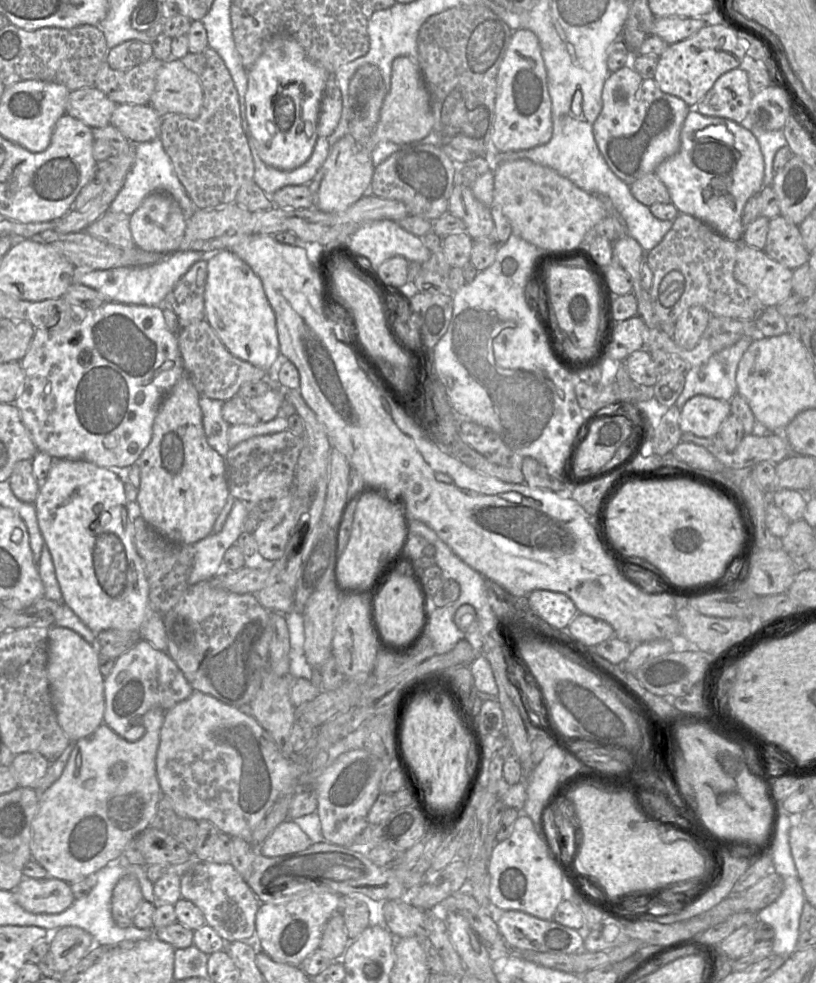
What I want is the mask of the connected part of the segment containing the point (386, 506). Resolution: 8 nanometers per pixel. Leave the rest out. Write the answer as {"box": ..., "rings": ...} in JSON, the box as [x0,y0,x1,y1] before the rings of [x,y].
{"box":[336,494,405,591],"rings":[[[366,494],[357,503],[346,548],[340,554],[336,575],[346,591],[370,591],[389,563],[403,550],[405,534],[400,510],[377,495]]]}

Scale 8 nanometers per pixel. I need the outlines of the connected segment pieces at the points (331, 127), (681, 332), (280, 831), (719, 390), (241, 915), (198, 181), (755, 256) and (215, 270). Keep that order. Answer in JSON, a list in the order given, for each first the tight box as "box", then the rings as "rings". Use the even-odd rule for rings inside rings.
[{"box":[318,74,342,138],"rings":[[[330,74],[320,102],[318,137],[328,138],[335,131],[341,118],[342,107],[341,91]]]},{"box":[673,306,710,350],"rings":[[[692,306],[687,309],[675,322],[673,341],[686,350],[693,349],[699,342],[705,331],[710,313],[700,306]]]},{"box":[258,820,312,857],"rings":[[[293,820],[279,824],[258,847],[266,857],[284,856],[307,849],[312,844],[307,834]]]},{"box":[675,336,755,409],"rings":[[[744,336],[734,345],[714,354],[702,367],[688,367],[685,385],[675,406],[681,409],[696,395],[730,400],[737,394],[738,363],[755,337]]]},{"box":[180,860,260,942],"rings":[[[194,860],[180,871],[181,898],[191,901],[203,913],[205,923],[226,942],[250,940],[255,933],[260,901],[237,870],[228,863]]]},{"box":[160,47,254,210],"rings":[[[210,47],[200,53],[188,52],[180,59],[195,73],[203,90],[200,115],[191,119],[178,114],[163,118],[160,138],[174,171],[198,210],[233,204],[240,187],[253,181],[254,161],[242,128],[239,95],[221,57]]]},{"box":[735,242,793,307],"rings":[[[739,242],[735,279],[753,293],[763,307],[776,307],[792,294],[793,270],[771,259],[764,250]]]},{"box":[205,250,280,370],"rings":[[[231,250],[218,251],[207,260],[207,265],[205,320],[234,357],[269,370],[277,360],[280,350],[276,316],[260,278]]]}]

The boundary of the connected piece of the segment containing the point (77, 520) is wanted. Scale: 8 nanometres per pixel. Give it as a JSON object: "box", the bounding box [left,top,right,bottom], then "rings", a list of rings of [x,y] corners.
{"box":[34,458,167,652],"rings":[[[53,458],[45,482],[40,483],[39,485],[39,492],[34,505],[38,526],[43,537],[44,544],[48,547],[53,560],[56,578],[62,593],[62,603],[67,605],[95,634],[95,636],[101,631],[110,629],[121,631],[139,631],[142,639],[150,642],[156,649],[166,652],[167,636],[163,616],[155,612],[150,605],[149,584],[145,574],[143,561],[134,545],[134,525],[128,517],[124,483],[119,479],[119,477],[110,469],[99,467],[87,461]]]}

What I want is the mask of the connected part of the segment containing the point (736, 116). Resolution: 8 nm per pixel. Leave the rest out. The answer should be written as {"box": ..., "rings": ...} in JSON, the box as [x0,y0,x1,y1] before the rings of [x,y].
{"box":[694,68,752,124],"rings":[[[735,68],[719,77],[694,109],[704,116],[744,124],[752,95],[747,72]]]}

